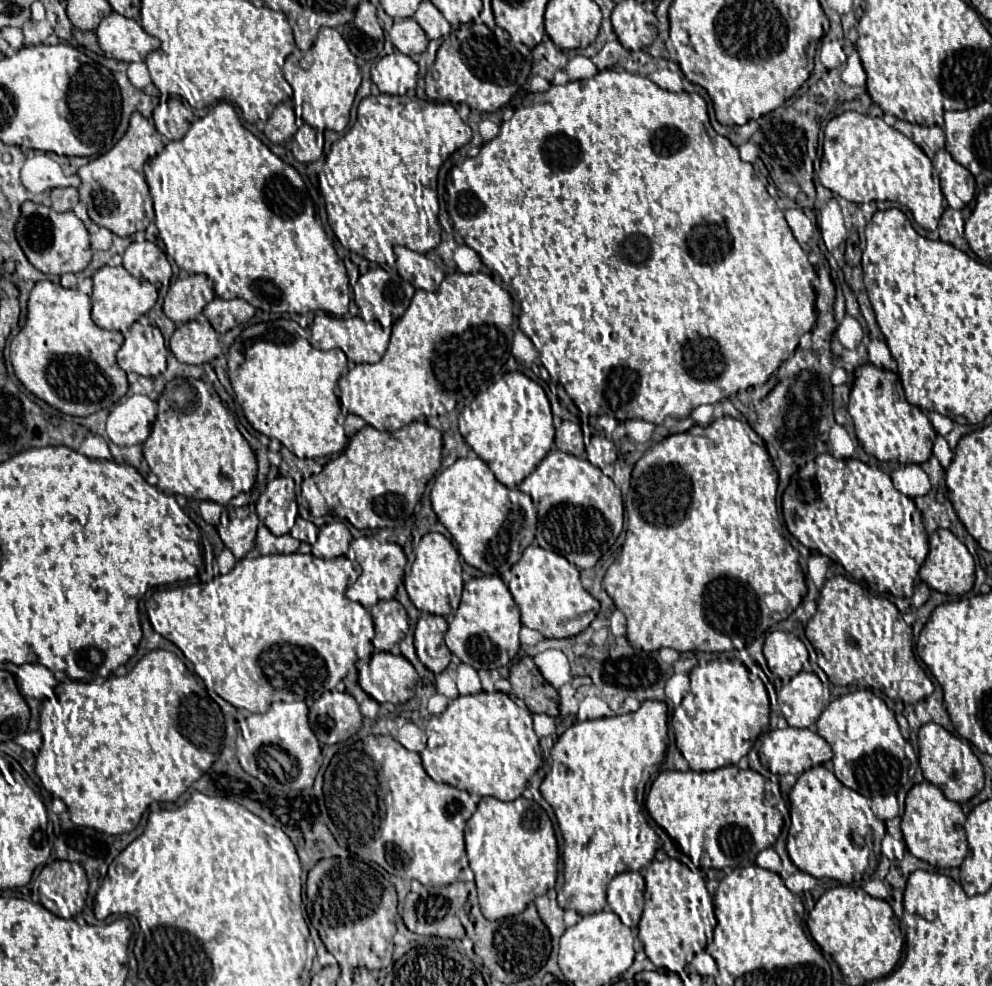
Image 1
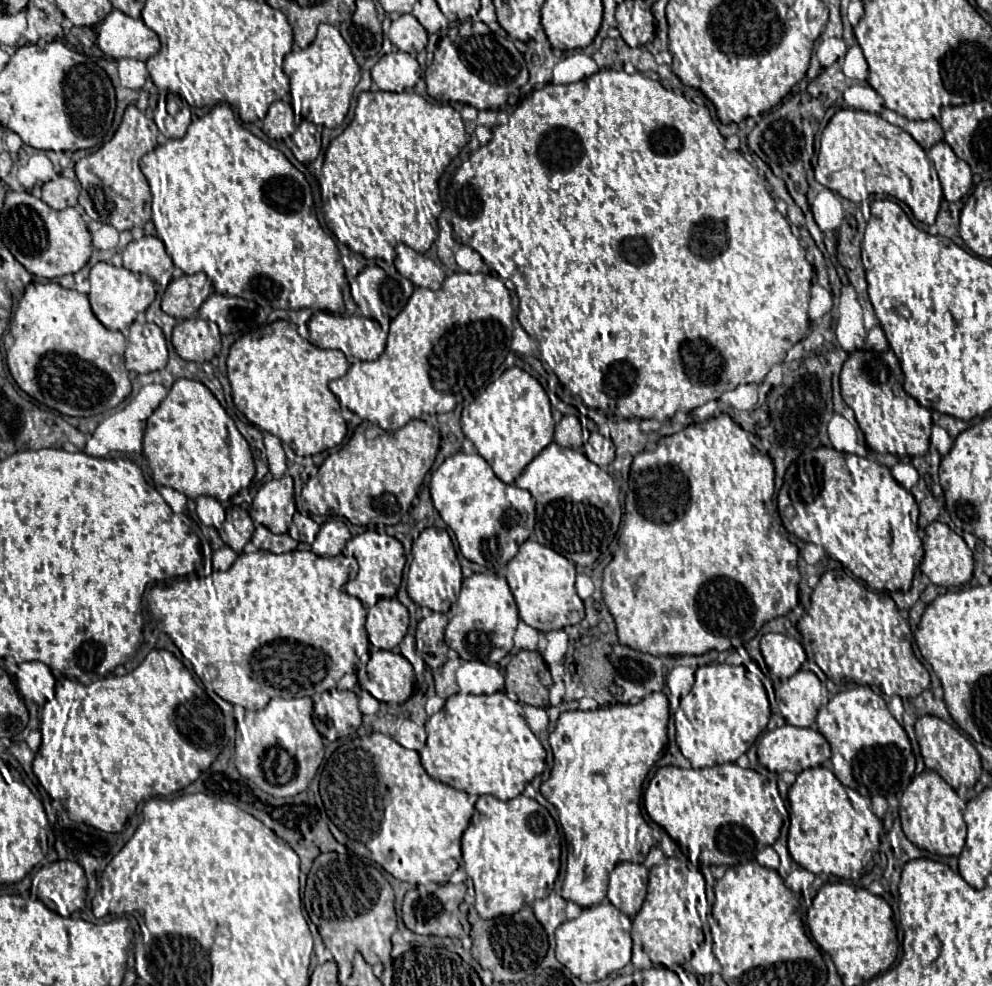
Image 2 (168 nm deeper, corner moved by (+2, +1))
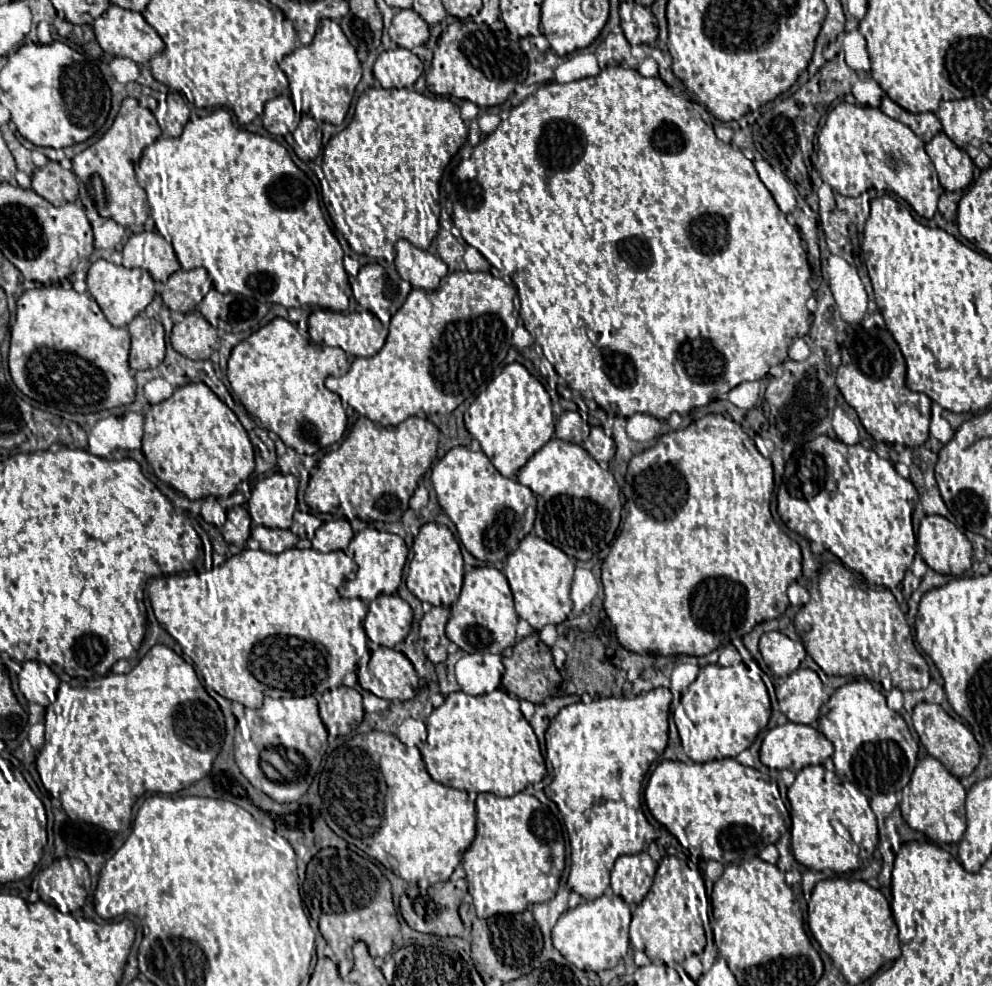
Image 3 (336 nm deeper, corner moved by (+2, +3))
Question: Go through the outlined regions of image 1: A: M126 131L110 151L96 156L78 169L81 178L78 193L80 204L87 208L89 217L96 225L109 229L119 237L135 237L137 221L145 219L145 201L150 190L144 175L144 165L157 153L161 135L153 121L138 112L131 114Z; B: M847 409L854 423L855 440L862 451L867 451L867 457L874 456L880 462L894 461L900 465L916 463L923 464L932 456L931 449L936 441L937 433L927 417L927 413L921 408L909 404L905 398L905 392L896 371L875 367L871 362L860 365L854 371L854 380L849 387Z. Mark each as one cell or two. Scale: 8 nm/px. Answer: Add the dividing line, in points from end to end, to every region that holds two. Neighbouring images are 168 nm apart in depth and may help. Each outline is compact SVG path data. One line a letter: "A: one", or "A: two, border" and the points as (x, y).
A: one
B: one

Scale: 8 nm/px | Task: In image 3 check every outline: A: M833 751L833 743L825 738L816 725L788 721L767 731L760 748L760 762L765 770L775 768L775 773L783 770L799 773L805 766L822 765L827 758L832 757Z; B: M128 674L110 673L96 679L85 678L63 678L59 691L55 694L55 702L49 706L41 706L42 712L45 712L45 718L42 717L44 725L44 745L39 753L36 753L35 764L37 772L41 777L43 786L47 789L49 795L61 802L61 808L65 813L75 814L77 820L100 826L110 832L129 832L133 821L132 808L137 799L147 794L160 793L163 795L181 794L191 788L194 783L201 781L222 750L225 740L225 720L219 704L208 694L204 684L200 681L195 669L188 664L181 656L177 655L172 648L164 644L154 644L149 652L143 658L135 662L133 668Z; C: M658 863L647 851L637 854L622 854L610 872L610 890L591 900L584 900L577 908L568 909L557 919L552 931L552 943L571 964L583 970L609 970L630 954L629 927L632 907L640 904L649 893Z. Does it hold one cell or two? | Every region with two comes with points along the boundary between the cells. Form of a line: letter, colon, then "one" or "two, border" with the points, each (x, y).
A: one
B: one
C: two, border (610, 890), (620, 895), (632, 906)

